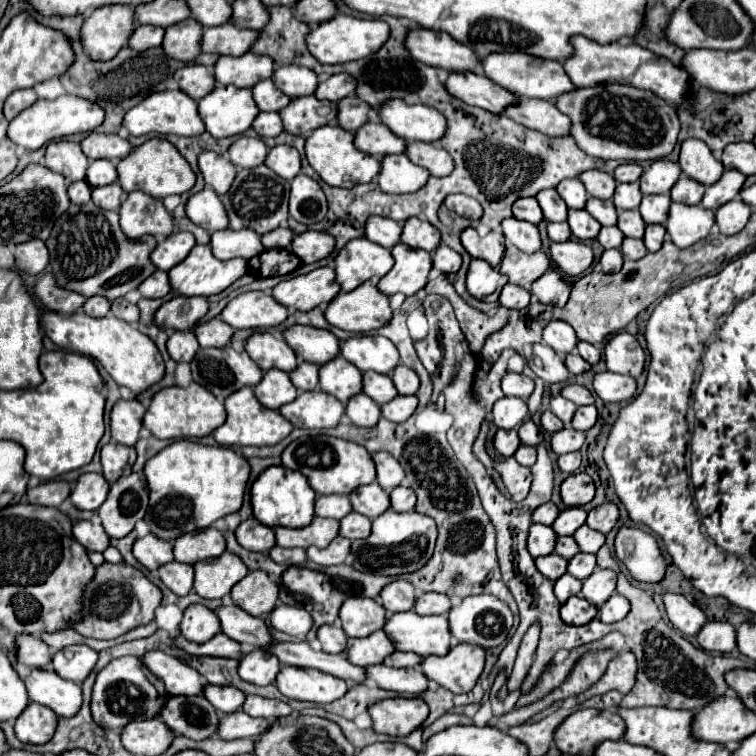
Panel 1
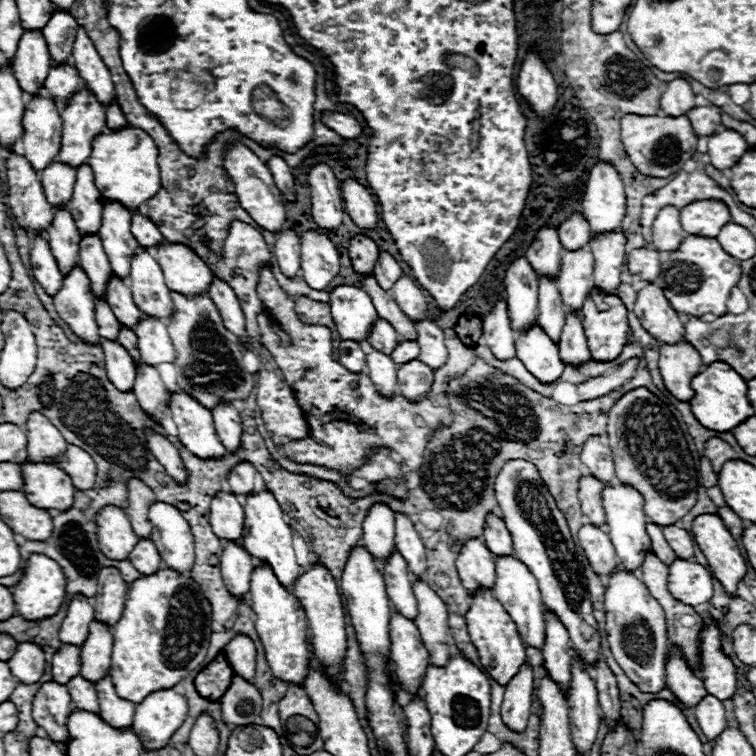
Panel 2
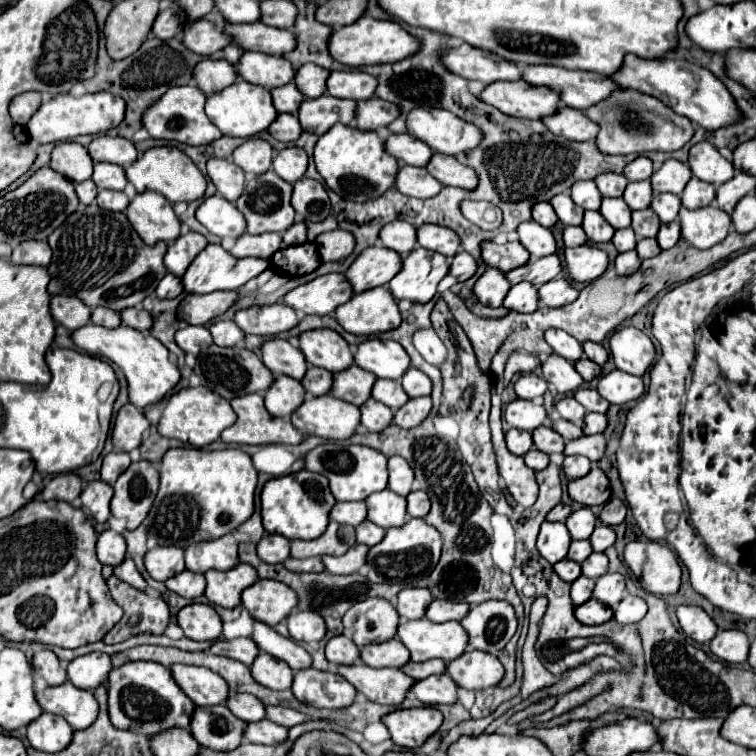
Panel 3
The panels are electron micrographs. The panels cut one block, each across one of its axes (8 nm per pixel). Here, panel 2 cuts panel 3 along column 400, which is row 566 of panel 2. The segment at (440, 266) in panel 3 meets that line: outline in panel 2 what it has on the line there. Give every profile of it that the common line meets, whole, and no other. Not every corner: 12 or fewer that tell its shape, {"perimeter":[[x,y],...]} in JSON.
{"perimeter":[[262,490],[244,500],[242,544],[292,590],[302,574],[286,514]]}

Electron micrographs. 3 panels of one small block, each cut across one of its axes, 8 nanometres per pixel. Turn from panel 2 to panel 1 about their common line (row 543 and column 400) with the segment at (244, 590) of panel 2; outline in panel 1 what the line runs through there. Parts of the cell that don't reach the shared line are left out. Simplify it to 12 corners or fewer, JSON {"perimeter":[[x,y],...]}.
{"perimeter":[[370,216],[364,236],[392,248],[402,226],[390,218]]}

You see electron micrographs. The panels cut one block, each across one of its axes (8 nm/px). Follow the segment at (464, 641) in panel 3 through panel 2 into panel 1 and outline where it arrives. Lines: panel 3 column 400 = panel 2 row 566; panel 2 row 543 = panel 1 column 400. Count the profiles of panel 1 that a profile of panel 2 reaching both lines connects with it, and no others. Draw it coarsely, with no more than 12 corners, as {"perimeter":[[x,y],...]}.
{"perimeter":[[390,614],[384,632],[396,650],[442,656],[450,650],[444,614]]}

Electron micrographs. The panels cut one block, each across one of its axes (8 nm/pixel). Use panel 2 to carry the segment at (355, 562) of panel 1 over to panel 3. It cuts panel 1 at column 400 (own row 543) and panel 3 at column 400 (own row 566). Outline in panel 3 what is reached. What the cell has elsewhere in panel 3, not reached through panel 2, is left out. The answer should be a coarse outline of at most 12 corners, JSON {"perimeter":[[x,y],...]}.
{"perimeter":[[422,518],[390,528],[368,552],[368,580],[416,586],[442,538]]}

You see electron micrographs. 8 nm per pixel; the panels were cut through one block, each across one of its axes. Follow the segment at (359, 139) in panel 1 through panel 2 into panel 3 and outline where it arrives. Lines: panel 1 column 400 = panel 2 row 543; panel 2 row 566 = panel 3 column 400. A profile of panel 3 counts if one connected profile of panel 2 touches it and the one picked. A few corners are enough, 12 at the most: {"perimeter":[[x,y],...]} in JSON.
{"perimeter":[[390,134],[386,152],[426,166],[434,150],[412,134]]}

